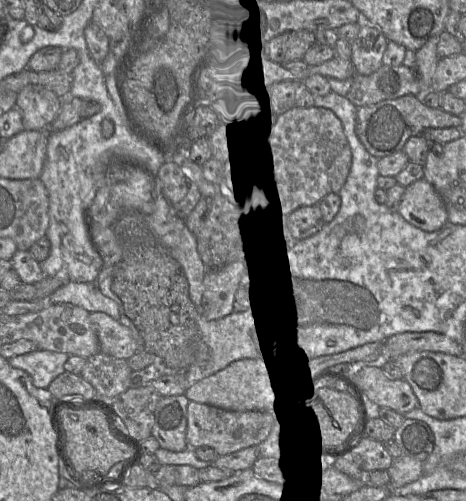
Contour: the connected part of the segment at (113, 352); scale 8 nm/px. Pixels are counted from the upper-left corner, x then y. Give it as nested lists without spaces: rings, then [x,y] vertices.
[[[103,312],[90,313],[95,328],[100,353],[127,360],[139,351],[139,345],[131,331]]]

